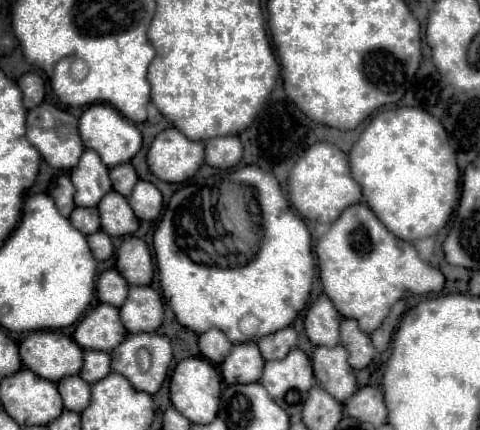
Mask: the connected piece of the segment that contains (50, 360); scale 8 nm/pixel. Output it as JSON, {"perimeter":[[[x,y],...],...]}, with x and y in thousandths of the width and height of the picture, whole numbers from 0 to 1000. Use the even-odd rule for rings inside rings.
{"perimeter":[[[71,770],[42,798],[50,853],[100,886],[163,872],[171,858],[171,812],[125,770]]]}

